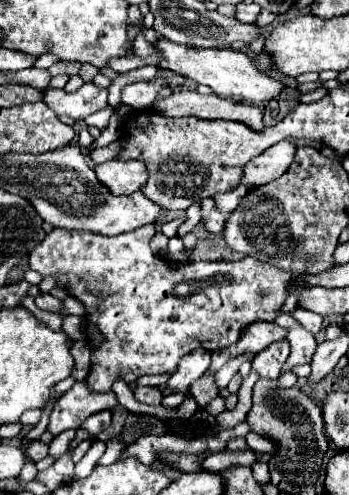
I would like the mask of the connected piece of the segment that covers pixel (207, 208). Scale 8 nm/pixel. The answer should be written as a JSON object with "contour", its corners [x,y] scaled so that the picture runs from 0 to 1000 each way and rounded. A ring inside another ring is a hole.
{"contour":[[[605,400],[570,404],[570,416],[576,416],[576,444],[582,444],[587,461],[610,473],[633,469],[639,453],[650,444],[650,432],[639,432],[633,424],[616,424],[616,404],[605,404]]]}

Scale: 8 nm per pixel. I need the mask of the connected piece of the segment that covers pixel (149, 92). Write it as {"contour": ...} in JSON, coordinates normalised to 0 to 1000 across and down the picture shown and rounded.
{"contour":[[[450,154],[450,158],[427,162],[427,166],[393,166],[393,170],[358,174],[352,190],[347,190],[347,202],[364,214],[410,218],[410,214],[427,214],[467,178],[479,178],[479,158]]]}

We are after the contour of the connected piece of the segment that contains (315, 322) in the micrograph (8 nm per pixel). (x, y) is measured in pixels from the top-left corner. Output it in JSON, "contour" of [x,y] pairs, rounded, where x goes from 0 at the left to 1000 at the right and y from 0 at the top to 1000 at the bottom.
{"contour":[[[845,622],[845,626],[834,626],[834,634],[840,634],[845,646],[862,646],[862,655],[868,655],[897,679],[908,679],[914,667],[926,663],[926,638],[903,634],[903,630],[880,630],[880,626],[868,626],[868,622]]]}

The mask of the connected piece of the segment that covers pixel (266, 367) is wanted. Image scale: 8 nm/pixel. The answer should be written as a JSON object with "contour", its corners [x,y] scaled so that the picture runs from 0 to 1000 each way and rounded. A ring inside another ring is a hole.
{"contour":[[[799,687],[799,691],[782,691],[777,699],[765,699],[754,711],[742,711],[719,735],[725,735],[725,747],[748,764],[794,768],[822,723],[828,723],[828,691]]]}

